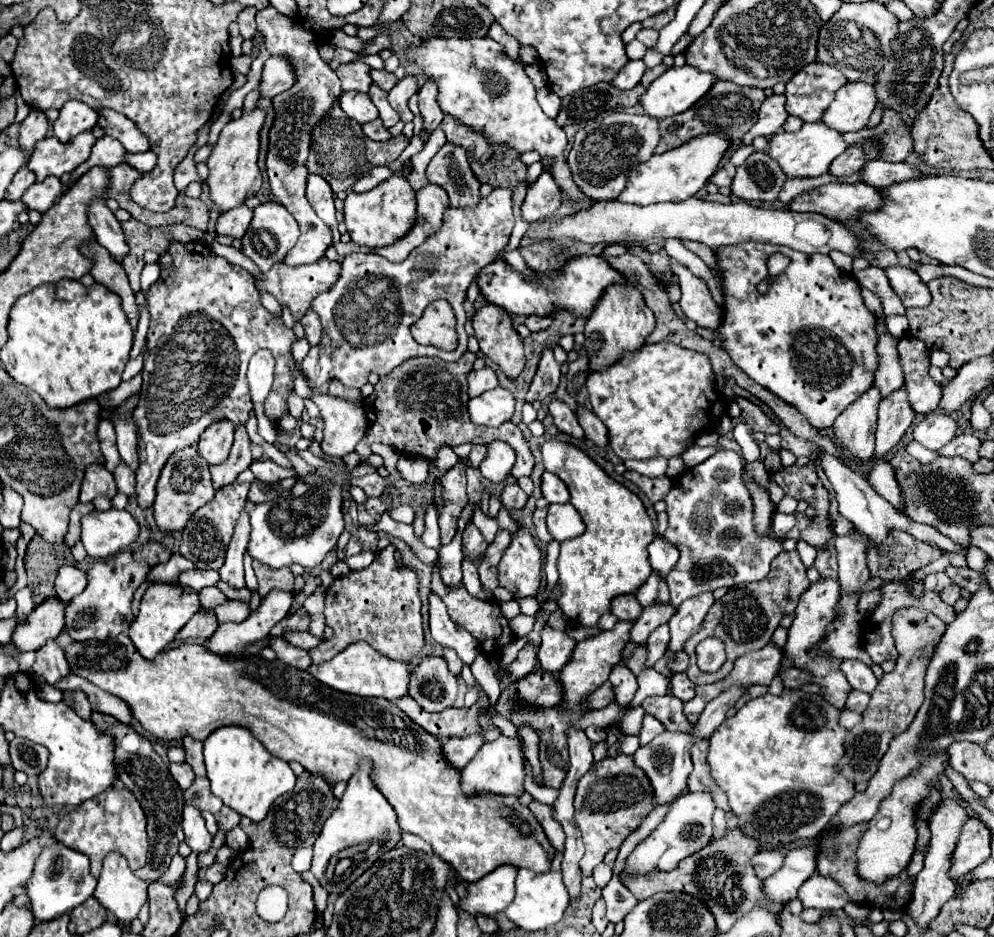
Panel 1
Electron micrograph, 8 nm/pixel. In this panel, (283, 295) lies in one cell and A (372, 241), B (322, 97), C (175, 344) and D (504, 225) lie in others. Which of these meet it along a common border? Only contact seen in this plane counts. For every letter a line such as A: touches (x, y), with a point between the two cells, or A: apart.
A: apart
B: touches (303, 263)
C: touches (255, 285)
D: touches (328, 288)

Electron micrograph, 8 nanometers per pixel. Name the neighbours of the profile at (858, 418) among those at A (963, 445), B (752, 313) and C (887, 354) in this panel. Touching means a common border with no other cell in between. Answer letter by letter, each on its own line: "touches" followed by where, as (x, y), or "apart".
A: apart
B: touches (847, 406)
C: touches (877, 390)

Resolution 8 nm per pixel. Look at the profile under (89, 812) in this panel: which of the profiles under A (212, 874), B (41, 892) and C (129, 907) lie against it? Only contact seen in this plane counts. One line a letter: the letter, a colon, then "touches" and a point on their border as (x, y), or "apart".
A: apart
B: touches (83, 854)
C: touches (121, 854)

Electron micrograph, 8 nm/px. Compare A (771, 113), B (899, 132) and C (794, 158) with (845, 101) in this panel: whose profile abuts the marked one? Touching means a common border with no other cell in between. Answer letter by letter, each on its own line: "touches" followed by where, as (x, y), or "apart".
A: apart
B: touches (855, 131)
C: touches (831, 128)

